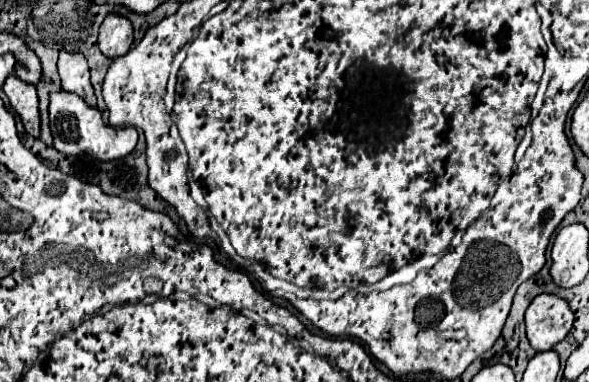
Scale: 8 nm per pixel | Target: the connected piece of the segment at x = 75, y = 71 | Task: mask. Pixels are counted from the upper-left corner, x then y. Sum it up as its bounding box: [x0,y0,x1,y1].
[59,49,95,107]

